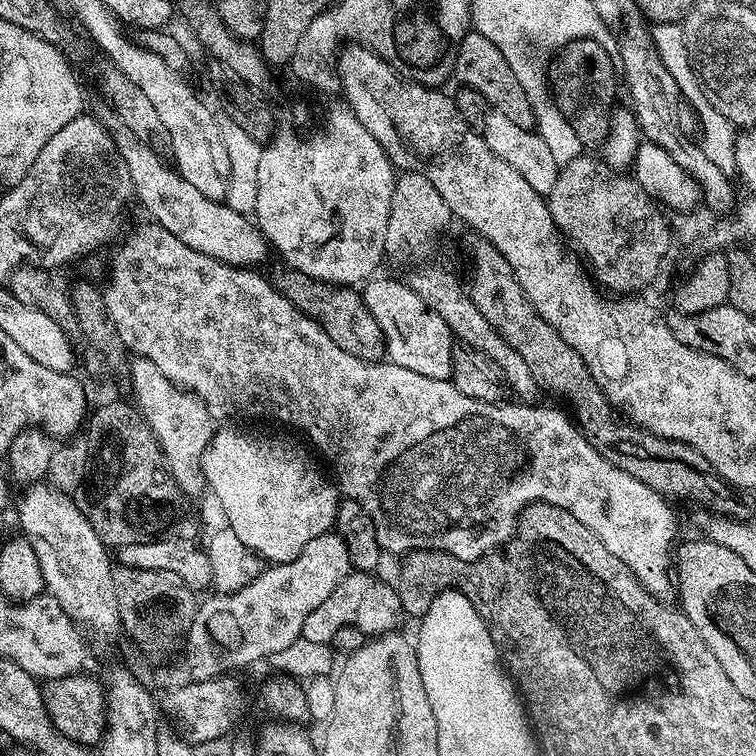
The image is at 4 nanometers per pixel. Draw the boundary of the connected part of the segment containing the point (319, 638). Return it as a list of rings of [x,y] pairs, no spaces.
[[[353,571],[347,576],[342,583],[326,598],[326,602],[322,602],[322,606],[318,606],[318,610],[310,610],[310,614],[306,618],[306,622],[300,631],[301,637],[310,642],[318,642],[319,644],[331,645],[334,634],[342,627],[343,624],[349,624],[358,629],[359,632],[365,634],[383,634],[391,632],[397,627],[396,623],[402,620],[400,610],[400,599],[396,593],[395,587],[391,583],[388,584],[384,580],[379,580],[379,575],[371,572]]]

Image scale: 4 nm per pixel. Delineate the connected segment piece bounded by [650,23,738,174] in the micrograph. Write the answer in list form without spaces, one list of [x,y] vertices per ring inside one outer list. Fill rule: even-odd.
[[[679,23],[674,24],[658,24],[651,29],[650,39],[652,47],[656,50],[656,55],[660,57],[660,61],[664,63],[667,70],[672,74],[672,78],[676,81],[678,90],[680,91],[687,107],[696,111],[696,116],[700,120],[700,124],[704,130],[704,137],[699,137],[699,143],[706,152],[706,158],[710,158],[710,162],[714,162],[714,166],[718,166],[718,170],[724,173],[735,173],[736,163],[734,162],[734,146],[736,145],[737,129],[728,123],[726,118],[722,118],[722,114],[718,114],[718,110],[714,110],[714,106],[707,101],[704,90],[696,79],[696,74],[692,68],[692,64],[687,60],[688,51],[684,45],[684,29]],[[672,56],[677,56],[681,60],[681,64],[675,64]]]

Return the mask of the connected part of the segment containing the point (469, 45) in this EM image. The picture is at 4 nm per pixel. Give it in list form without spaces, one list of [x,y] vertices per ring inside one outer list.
[[[465,31],[464,37],[454,49],[454,76],[460,79],[459,83],[463,87],[473,88],[482,94],[491,111],[506,114],[506,118],[510,118],[510,122],[517,126],[530,129],[537,127],[536,116],[532,113],[533,101],[528,100],[522,86],[518,86],[518,78],[514,78],[514,70],[510,70],[502,50],[482,33]]]

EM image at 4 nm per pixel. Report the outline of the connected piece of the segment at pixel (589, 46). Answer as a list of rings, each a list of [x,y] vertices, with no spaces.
[[[571,40],[553,56],[556,57],[552,65],[548,64],[546,68],[546,80],[550,85],[550,96],[556,99],[557,110],[564,115],[569,130],[582,143],[603,145],[608,134],[608,118],[617,103],[618,68],[613,53],[603,49],[598,42]]]

